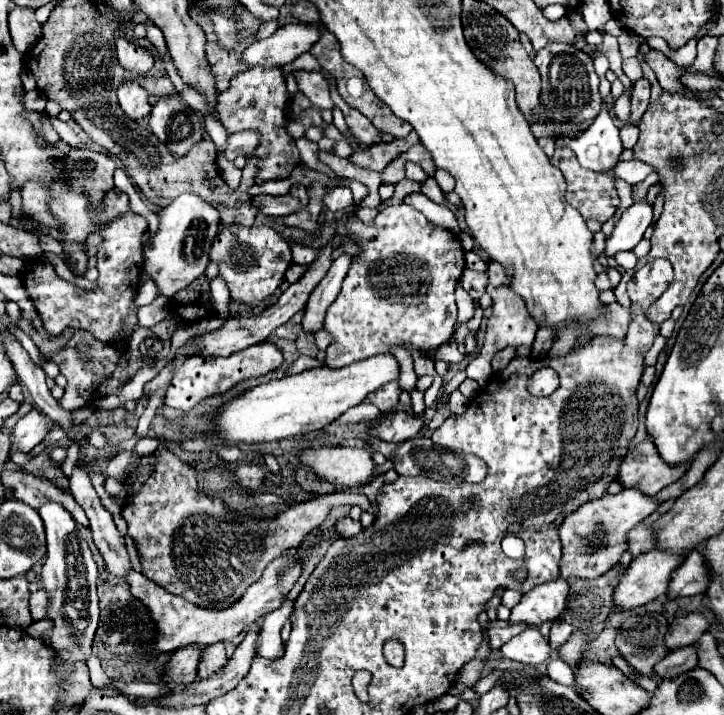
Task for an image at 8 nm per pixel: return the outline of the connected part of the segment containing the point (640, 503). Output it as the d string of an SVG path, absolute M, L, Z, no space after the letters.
M622 488L618 494L604 494L598 500L584 502L576 512L570 512L560 524L562 540L562 560L560 576L562 578L598 578L608 572L614 564L620 562L620 556L626 552L628 540L626 534L640 522L644 522L652 512L656 512L660 502L654 496L638 492L638 488Z

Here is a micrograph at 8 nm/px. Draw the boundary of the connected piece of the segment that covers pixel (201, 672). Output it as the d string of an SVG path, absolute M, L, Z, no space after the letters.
M222 642L206 646L202 652L202 658L200 658L200 664L198 664L198 676L208 678L208 676L220 672L224 668L224 662L228 662L228 656L226 656Z

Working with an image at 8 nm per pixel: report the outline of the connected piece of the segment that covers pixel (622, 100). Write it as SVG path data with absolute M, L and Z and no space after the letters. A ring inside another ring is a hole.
M623 92L622 95L616 100L614 106L615 115L619 120L628 121L630 118L630 92Z

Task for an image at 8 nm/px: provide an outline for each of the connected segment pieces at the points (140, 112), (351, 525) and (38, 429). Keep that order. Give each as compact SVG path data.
M122 84L118 88L118 104L130 120L140 120L152 110L148 92L138 84Z
M346 516L346 518L342 518L342 520L336 522L336 532L340 532L344 538L356 536L360 530L362 530L362 524L354 522L350 516Z
M30 410L26 416L22 416L16 426L10 432L10 446L20 452L30 452L34 446L38 446L48 430L54 426L44 414L38 410Z

